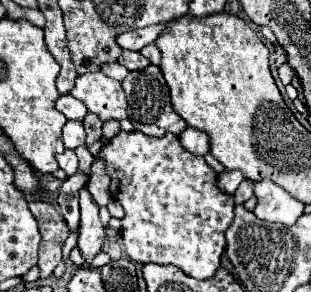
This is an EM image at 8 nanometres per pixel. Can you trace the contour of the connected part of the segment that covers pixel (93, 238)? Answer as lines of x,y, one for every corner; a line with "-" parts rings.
81,188
81,220
79,220
79,238
77,238
77,250
81,252
85,264
91,266
93,258
103,250
105,242
105,228
99,222
99,208
91,200
91,194
87,188

